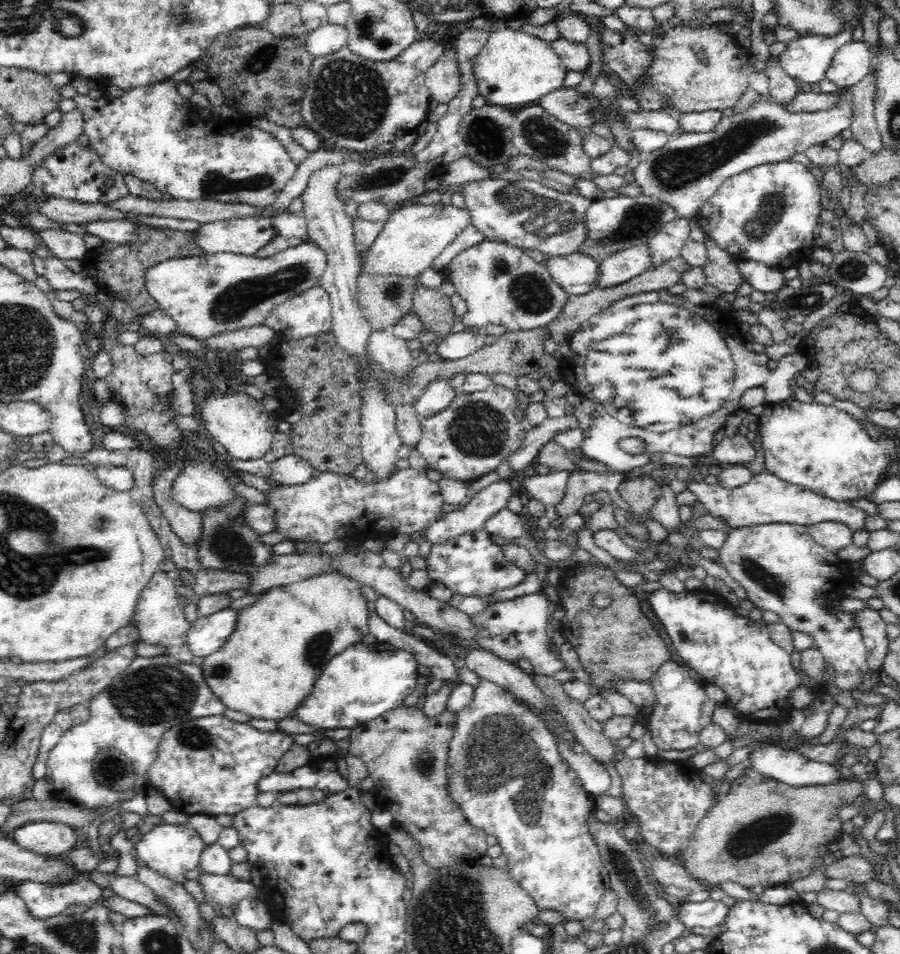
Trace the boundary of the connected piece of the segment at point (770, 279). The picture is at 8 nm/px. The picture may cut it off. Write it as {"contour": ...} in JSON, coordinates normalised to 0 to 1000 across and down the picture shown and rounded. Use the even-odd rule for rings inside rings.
{"contour":[[[837,273],[821,274],[819,282],[823,290],[844,306],[860,306],[873,299],[873,294],[869,289],[869,282],[862,279],[851,279],[846,275]]]}

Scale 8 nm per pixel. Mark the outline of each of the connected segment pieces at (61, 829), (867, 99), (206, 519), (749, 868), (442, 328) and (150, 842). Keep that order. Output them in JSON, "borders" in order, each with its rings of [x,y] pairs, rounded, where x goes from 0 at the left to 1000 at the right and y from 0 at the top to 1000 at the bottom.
{"borders":[[[[32,861],[11,874],[20,888],[47,896],[68,896],[86,882],[83,870],[74,864]]],[[[970,75],[962,78],[953,88],[942,92],[946,107],[949,109],[949,121],[946,132],[948,146],[962,155],[971,164],[980,159],[981,146],[976,137],[971,122],[972,80]]],[[[261,518],[257,525],[243,531],[224,534],[223,560],[217,577],[219,589],[224,599],[254,600],[256,602],[282,603],[289,594],[296,593],[302,585],[302,572],[293,572],[287,568],[287,558],[278,552],[278,548],[271,544],[273,523]]],[[[829,806],[822,816],[813,819],[808,833],[796,841],[776,863],[762,889],[758,895],[753,895],[758,897],[758,909],[771,921],[791,929],[813,923],[829,931],[841,932],[843,929],[856,930],[893,920],[912,904],[909,892],[911,886],[927,889],[938,873],[931,847],[944,844],[960,834],[961,826],[960,819],[952,814],[933,817],[922,822],[876,824],[838,806]]],[[[466,297],[458,306],[457,326],[466,331],[473,345],[484,350],[487,356],[502,348],[507,329],[500,311],[489,303],[478,303]]],[[[180,863],[163,872],[150,885],[149,893],[153,906],[166,910],[178,916],[182,920],[191,922],[193,926],[203,927],[207,923],[204,917],[209,912],[221,909],[222,899],[227,891],[227,882],[213,867],[209,864]]]]}

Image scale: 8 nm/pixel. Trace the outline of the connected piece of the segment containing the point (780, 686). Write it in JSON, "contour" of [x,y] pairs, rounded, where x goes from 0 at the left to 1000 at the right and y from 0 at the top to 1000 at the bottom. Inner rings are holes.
{"contour":[[[741,617],[729,618],[720,625],[720,633],[729,648],[738,655],[744,666],[751,686],[756,688],[760,697],[778,704],[787,715],[798,717],[807,727],[809,736],[816,744],[820,744],[829,753],[840,755],[853,755],[853,753],[867,753],[876,746],[876,732],[878,726],[887,719],[896,719],[902,723],[902,712],[890,701],[884,705],[880,699],[879,687],[874,686],[864,675],[856,669],[856,662],[843,652],[827,646],[821,646],[817,637],[802,635],[800,631],[784,631],[773,627],[771,619],[743,621]]]}

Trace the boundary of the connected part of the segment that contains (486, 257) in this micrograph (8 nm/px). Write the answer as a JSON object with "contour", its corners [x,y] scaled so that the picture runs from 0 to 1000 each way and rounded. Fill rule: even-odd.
{"contour":[[[541,251],[509,265],[493,279],[493,287],[496,294],[506,300],[506,306],[518,316],[519,326],[512,334],[518,346],[541,343],[543,340],[556,340],[567,348],[593,346],[612,339],[629,321],[632,310],[621,298],[618,298],[606,278],[582,266],[580,261]]]}

